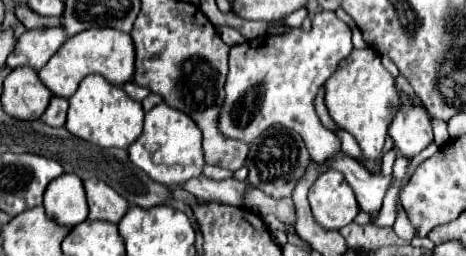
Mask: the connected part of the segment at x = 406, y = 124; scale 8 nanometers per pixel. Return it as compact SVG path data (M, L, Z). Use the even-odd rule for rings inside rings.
M408 96L402 100L402 108L394 116L388 134L394 140L394 148L406 156L412 158L418 152L422 152L432 142L432 126L430 116L424 108L414 106Z

